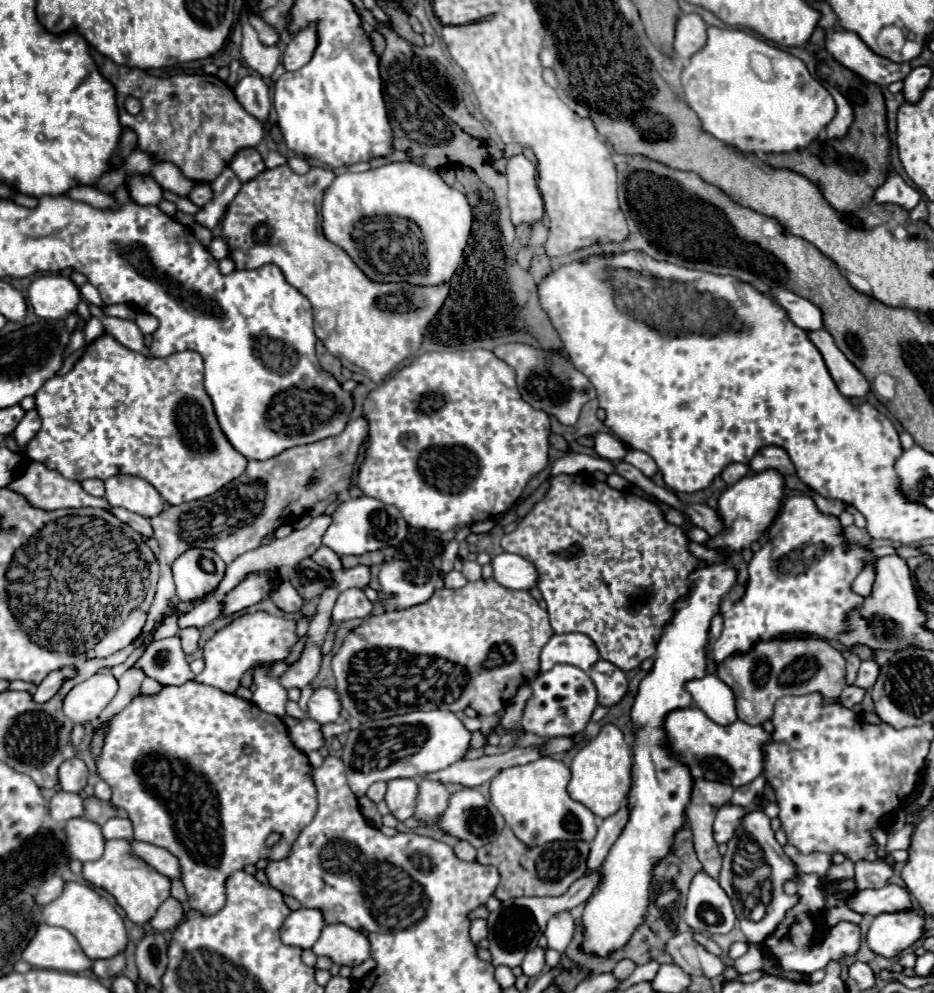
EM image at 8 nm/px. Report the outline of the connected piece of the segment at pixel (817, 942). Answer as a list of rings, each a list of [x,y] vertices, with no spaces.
[[[800,873],[796,881],[788,881],[784,885],[786,893],[798,893],[802,897],[800,905],[793,907],[782,923],[778,925],[778,929],[764,941],[764,949],[766,953],[770,953],[774,959],[778,959],[780,967],[790,969],[790,971],[800,971],[810,975],[818,969],[824,969],[828,965],[828,961],[839,961],[846,955],[854,955],[858,951],[858,941],[860,941],[860,929],[858,925],[844,921],[838,923],[832,929],[824,929],[817,925],[816,911],[824,905],[824,895],[826,889],[822,885],[820,875],[806,875]]]

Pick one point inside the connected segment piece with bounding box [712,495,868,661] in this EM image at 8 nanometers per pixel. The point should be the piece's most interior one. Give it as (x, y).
(800, 580)

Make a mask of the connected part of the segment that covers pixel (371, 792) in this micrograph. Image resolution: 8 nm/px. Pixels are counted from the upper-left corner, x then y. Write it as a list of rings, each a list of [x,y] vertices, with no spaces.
[[[376,781],[376,783],[372,783],[372,785],[368,787],[366,797],[372,799],[374,803],[380,803],[380,801],[384,799],[384,793],[386,793],[386,783],[384,783],[384,781]]]

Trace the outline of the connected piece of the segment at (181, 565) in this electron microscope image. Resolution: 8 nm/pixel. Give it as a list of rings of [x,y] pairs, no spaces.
[[[192,547],[184,551],[172,565],[176,593],[180,601],[208,597],[224,577],[226,563],[212,549]]]

